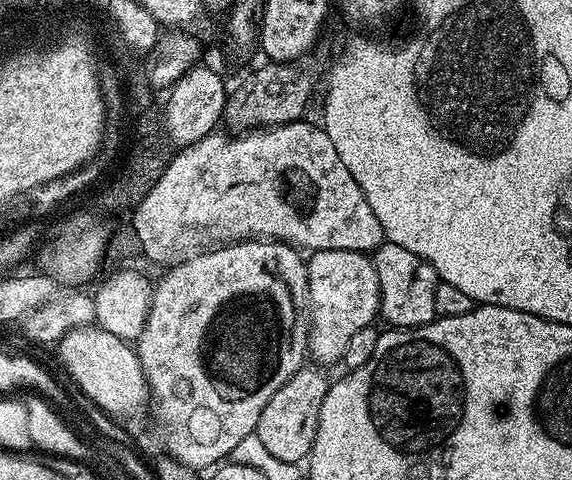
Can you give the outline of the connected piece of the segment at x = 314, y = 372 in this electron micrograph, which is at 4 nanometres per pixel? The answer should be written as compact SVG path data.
M305 365L285 385L269 399L265 405L255 434L259 436L268 452L281 461L302 464L313 449L313 441L317 437L317 421L321 417L321 401L325 401L325 393L329 386L326 370L315 365Z

